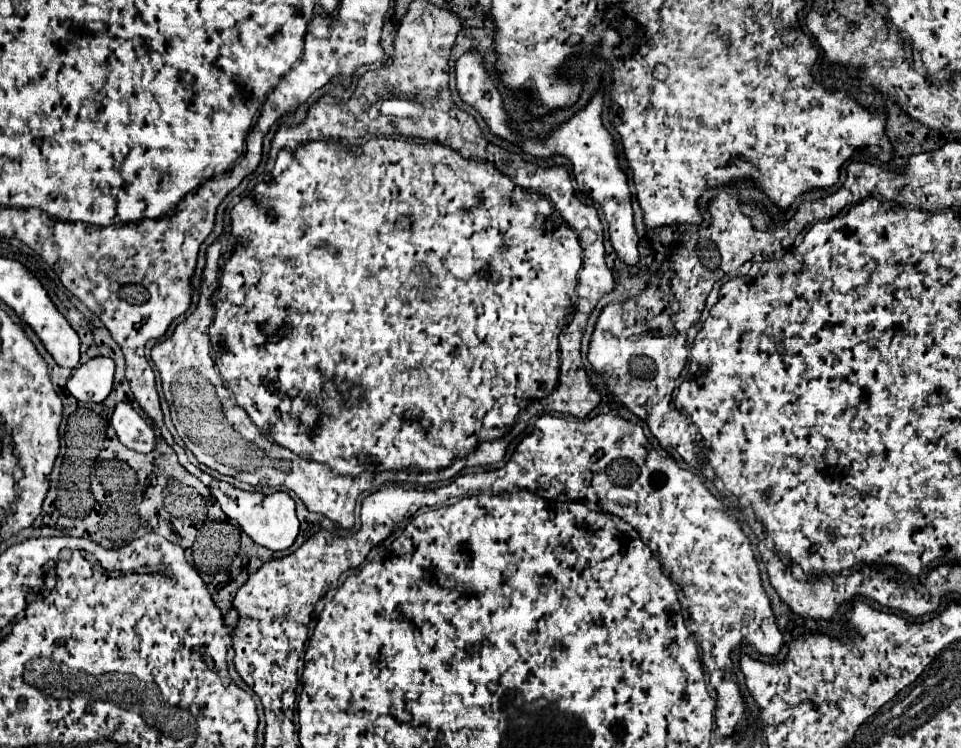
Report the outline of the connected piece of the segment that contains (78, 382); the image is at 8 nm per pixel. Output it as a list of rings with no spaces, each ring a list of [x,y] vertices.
[[[94,357],[80,365],[68,379],[68,391],[72,397],[84,403],[102,403],[114,383],[114,361],[108,357]]]

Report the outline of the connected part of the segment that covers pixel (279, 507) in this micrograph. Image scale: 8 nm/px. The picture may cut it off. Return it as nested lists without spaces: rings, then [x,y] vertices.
[[[178,445],[178,449],[176,449],[176,453],[178,453],[180,463],[182,463],[192,475],[196,475],[196,477],[212,491],[212,495],[214,495],[216,501],[220,503],[222,511],[224,511],[230,519],[234,519],[234,521],[242,527],[242,531],[244,531],[254,543],[258,543],[258,545],[262,545],[262,547],[266,547],[266,549],[272,549],[272,551],[288,549],[288,547],[294,543],[294,539],[296,539],[296,535],[298,535],[298,517],[296,517],[296,511],[294,511],[294,501],[290,499],[288,493],[262,495],[262,493],[240,491],[240,489],[228,485],[226,481],[218,481],[218,479],[210,477],[208,473],[200,471],[198,467],[194,467],[194,465],[188,461],[188,457],[186,457],[186,453],[184,453],[184,449],[182,449],[180,445]]]

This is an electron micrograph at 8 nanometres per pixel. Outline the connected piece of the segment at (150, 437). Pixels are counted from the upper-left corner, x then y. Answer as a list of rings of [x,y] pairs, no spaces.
[[[118,403],[110,423],[116,429],[120,441],[128,449],[144,453],[144,455],[154,449],[156,437],[152,427],[144,421],[144,417],[138,415],[138,411],[130,403]]]

